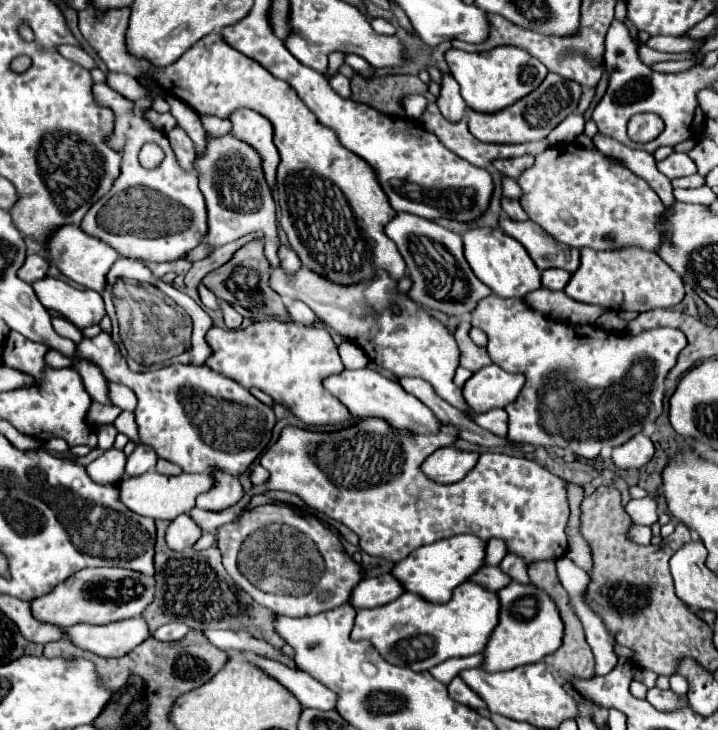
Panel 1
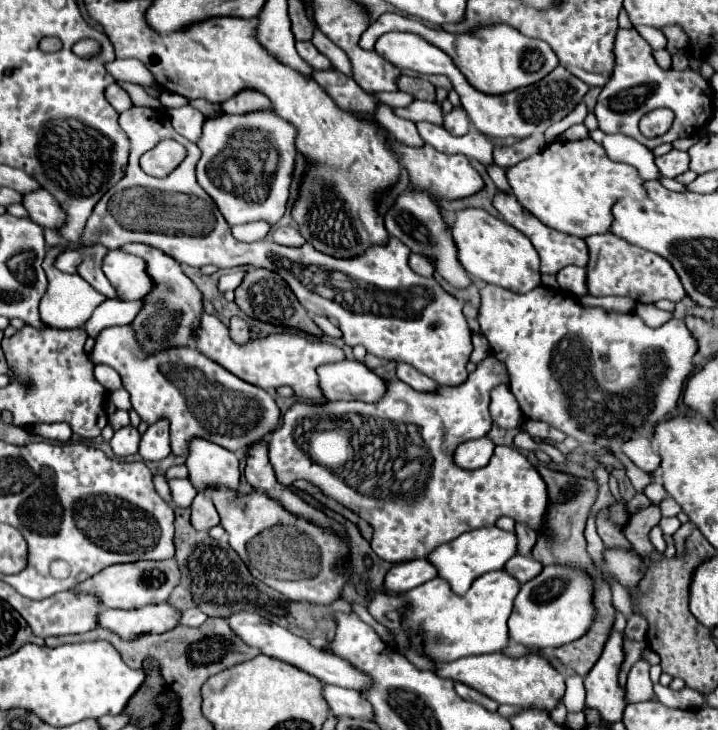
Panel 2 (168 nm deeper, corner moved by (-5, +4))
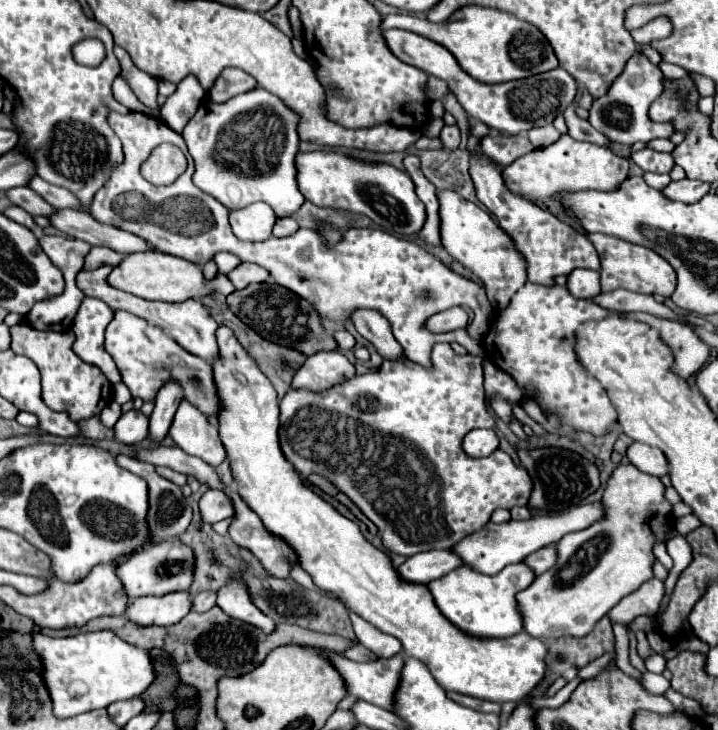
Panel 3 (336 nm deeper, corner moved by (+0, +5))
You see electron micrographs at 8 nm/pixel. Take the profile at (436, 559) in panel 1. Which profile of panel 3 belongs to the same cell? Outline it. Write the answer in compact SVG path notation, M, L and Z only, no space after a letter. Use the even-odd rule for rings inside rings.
M602 502L571 505L566 511L544 510L537 515L532 515L528 521L508 521L508 523L488 523L482 529L478 529L476 533L470 533L470 537L464 537L462 541L458 541L456 547L452 547L454 553L458 553L458 557L462 559L462 565L484 573L484 575L496 575L498 571L502 571L506 565L512 563L520 563L526 555L558 543L562 539L562 535L572 533L572 531L582 531L588 529L590 525L594 525L596 521L600 521L604 517L604 505Z

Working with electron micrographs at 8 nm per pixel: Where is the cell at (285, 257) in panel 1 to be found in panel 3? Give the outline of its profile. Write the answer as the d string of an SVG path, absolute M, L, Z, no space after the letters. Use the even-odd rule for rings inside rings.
M286 217L286 219L278 219L276 221L272 235L274 237L288 237L288 235L294 235L296 231L298 231L298 223L294 219Z

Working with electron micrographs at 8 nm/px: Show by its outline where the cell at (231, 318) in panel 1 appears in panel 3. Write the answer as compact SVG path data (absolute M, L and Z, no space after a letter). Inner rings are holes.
M220 325L216 331L218 347L220 347L220 359L212 365L214 369L214 381L218 387L218 395L222 399L222 415L218 417L218 431L220 439L226 447L232 475L238 487L238 493L242 499L258 513L258 517L264 521L266 529L280 535L284 541L290 543L290 547L298 553L302 569L312 577L312 581L326 591L336 593L354 613L358 613L362 619L378 627L380 631L394 635L408 657L414 657L422 661L432 677L446 689L446 691L458 691L464 695L472 695L478 699L490 699L496 703L504 701L520 701L528 697L544 679L548 673L548 649L546 645L520 631L514 637L506 637L500 641L490 639L476 639L454 625L436 609L430 591L426 585L410 585L402 581L396 573L396 569L390 565L390 559L384 551L370 545L364 535L360 533L358 525L346 517L342 517L330 503L326 503L320 495L316 495L310 487L306 487L300 479L300 475L294 471L294 467L284 459L282 449L278 445L278 399L272 383L262 375L262 371L256 367L254 359L246 353L246 349L236 339L234 331L226 325Z

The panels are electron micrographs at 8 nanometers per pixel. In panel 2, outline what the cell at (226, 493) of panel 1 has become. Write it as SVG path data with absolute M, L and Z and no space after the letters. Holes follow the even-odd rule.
M191 438L187 462L191 484L207 492L215 486L239 486L239 458L235 452L203 438Z

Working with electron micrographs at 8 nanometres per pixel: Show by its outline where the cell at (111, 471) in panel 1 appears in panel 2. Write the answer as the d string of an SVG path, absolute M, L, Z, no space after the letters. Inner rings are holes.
M129 424L115 432L115 436L111 438L111 448L117 456L129 456L139 450L139 442L141 442L139 430Z

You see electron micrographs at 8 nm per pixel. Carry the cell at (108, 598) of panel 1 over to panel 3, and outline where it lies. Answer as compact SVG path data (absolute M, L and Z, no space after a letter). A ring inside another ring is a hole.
M174 539L172 543L170 541L156 543L154 547L136 553L128 561L118 563L116 575L122 581L128 599L136 599L142 595L166 595L172 591L186 591L192 583L192 567L194 567L192 549Z

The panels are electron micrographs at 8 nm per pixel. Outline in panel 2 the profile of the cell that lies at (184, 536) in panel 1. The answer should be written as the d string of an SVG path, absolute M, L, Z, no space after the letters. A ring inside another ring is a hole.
M199 492L191 504L191 524L195 526L195 530L211 530L213 526L217 526L221 522L217 508L213 506L211 498L205 496L203 492Z

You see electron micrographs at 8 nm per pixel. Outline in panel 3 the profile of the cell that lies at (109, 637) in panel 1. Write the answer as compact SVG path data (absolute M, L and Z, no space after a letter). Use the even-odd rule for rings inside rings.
M186 591L168 593L162 597L138 597L126 607L124 617L136 625L168 627L190 613L190 595Z

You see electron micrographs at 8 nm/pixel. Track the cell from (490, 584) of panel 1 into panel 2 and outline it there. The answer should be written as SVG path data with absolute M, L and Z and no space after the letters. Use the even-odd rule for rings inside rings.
M517 554L515 558L511 558L511 562L507 562L505 570L511 576L515 576L521 584L525 584L525 582L529 582L531 578L535 578L543 570L543 564L539 560L535 560L533 556L521 556L521 554Z

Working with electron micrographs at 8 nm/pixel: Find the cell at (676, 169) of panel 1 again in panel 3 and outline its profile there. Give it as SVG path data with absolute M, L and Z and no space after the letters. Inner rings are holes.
M642 149L638 153L632 153L632 161L642 171L650 171L650 173L670 173L674 167L672 153L660 153L654 149Z

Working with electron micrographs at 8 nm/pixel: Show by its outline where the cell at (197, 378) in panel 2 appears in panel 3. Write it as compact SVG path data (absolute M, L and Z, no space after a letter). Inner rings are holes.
M116 311L112 323L106 329L106 351L118 365L122 383L130 389L134 399L154 401L156 393L162 389L162 385L166 385L166 381L176 381L182 387L182 399L190 401L190 405L206 413L206 417L210 417L212 423L218 423L222 403L218 397L218 389L214 385L212 365L200 359L198 355L192 355L186 349L182 349L172 337L164 335L162 329L142 321L132 313Z

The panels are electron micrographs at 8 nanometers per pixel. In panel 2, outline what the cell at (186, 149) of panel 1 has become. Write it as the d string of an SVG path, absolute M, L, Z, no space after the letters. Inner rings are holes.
M185 104L181 108L171 108L169 114L171 114L171 124L181 136L185 136L191 142L199 140L205 116L197 108L193 108L191 104Z

